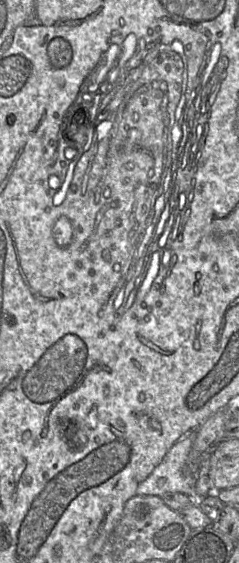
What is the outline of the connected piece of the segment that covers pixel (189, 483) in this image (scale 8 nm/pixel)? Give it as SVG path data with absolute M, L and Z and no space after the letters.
M196 430L188 433L171 447L151 474L138 485L136 494L162 497L168 492L180 492L190 496L198 504L202 498L195 491L195 479L183 473L195 433Z

